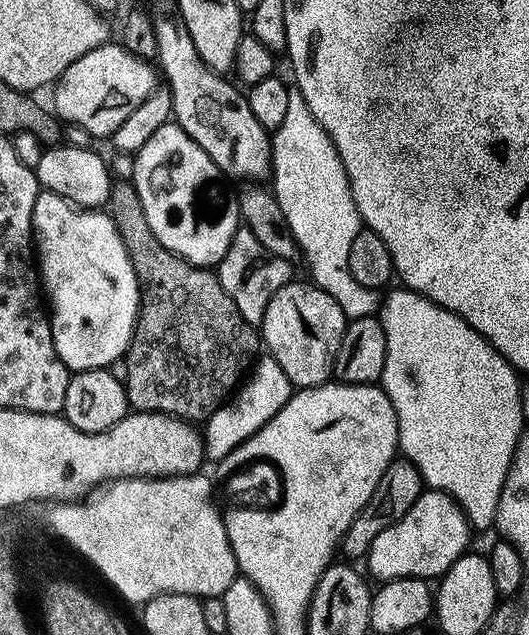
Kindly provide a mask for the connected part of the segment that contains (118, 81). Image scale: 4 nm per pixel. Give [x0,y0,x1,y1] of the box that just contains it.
[53,42,157,138]

